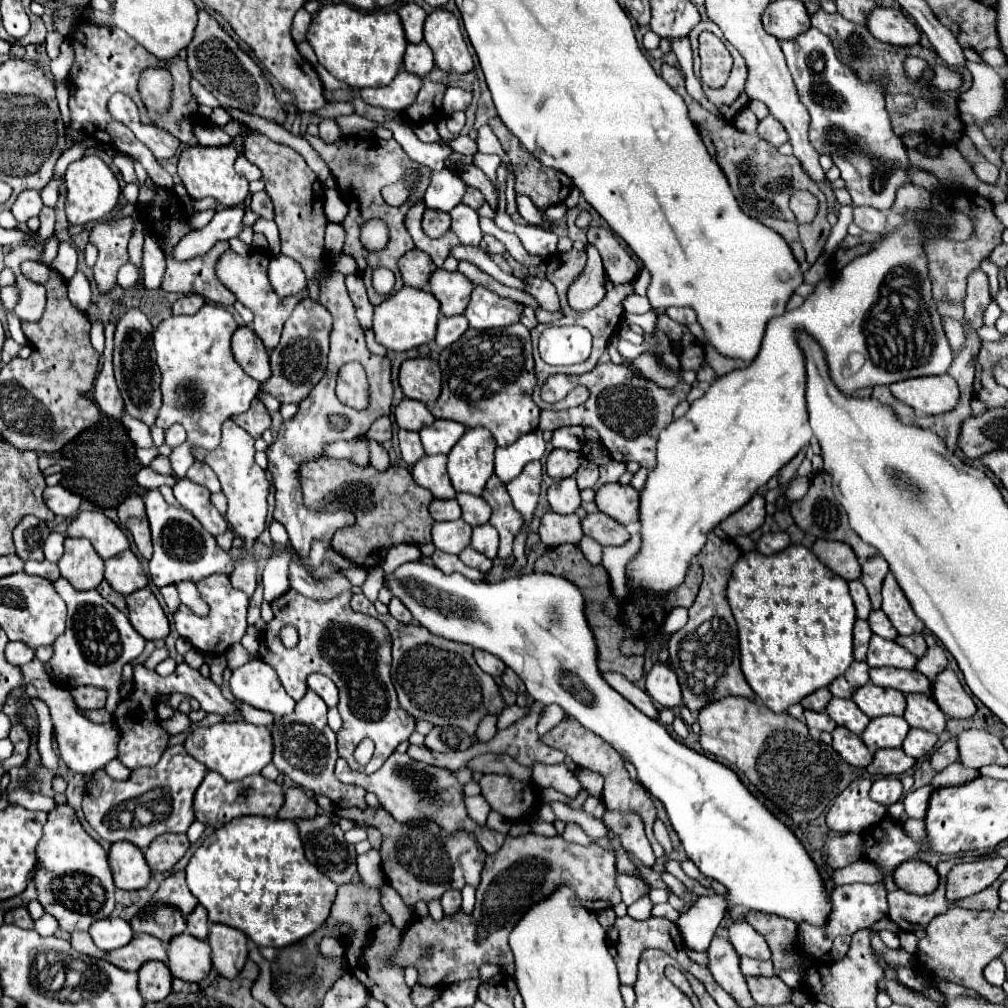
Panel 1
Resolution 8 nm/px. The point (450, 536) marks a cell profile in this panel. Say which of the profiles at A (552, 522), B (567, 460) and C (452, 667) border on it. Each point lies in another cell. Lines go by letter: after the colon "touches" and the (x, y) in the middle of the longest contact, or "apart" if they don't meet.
A: apart
B: apart
C: apart

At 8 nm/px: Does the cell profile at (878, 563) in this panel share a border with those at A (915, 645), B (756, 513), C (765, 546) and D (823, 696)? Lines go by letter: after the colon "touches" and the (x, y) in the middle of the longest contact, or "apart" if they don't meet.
A: apart
B: apart
C: apart
D: apart

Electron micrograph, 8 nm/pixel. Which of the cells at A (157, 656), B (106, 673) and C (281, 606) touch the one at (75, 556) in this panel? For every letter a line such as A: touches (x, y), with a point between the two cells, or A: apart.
A: apart
B: touches (74, 587)
C: apart

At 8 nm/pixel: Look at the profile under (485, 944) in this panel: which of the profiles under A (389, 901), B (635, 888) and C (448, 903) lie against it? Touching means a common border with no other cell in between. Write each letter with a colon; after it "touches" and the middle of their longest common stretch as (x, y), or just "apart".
A: touches (409, 923)
B: touches (616, 886)
C: touches (452, 913)

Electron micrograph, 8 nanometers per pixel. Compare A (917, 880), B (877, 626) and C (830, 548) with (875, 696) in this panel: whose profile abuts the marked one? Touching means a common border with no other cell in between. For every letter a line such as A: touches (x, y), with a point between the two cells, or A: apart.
A: apart
B: apart
C: apart

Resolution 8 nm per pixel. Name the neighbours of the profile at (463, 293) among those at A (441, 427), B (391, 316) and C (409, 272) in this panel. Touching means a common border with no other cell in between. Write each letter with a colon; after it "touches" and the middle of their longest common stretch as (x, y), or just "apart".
A: apart
B: touches (437, 299)
C: touches (429, 277)

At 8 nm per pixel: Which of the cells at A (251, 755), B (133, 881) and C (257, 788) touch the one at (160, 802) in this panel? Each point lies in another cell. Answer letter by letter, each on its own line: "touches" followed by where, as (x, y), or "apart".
A: touches (194, 757)
B: touches (130, 842)
C: touches (194, 795)

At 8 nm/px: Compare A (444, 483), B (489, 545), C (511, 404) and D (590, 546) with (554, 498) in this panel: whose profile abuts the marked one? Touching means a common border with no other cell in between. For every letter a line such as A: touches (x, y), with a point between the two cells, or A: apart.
A: apart
B: apart
C: apart
D: apart

